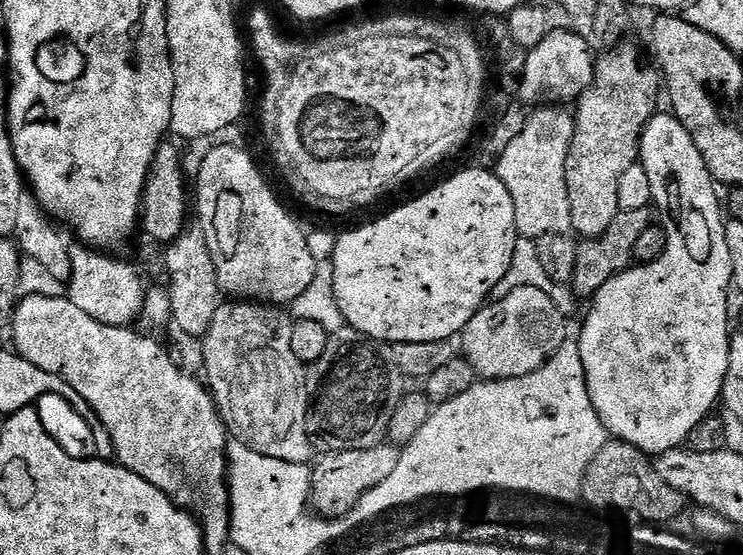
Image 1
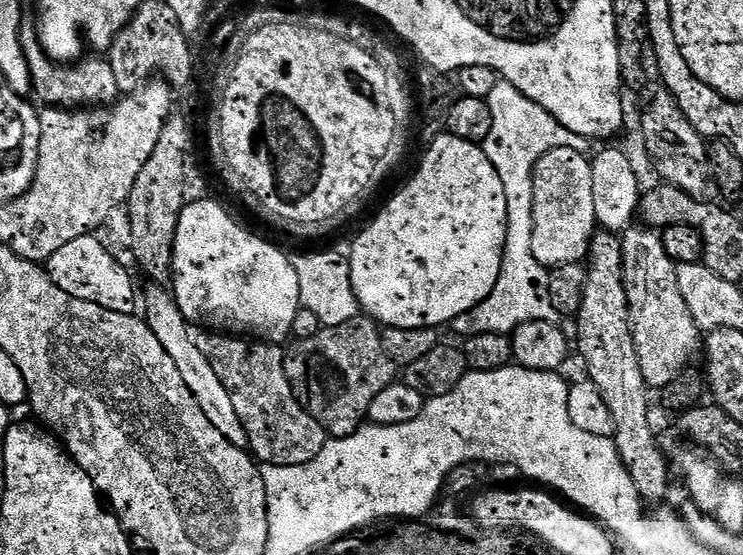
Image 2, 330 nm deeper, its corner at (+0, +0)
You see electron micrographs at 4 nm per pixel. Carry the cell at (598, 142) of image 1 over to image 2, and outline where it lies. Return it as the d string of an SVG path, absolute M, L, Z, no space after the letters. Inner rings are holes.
M597 231L588 247L588 281L580 311L574 317L574 348L580 351L588 367L587 379L598 386L602 402L610 410L614 422L614 439L620 461L626 466L640 499L645 502L660 500L668 492L668 460L656 441L652 429L652 416L648 413L650 389L642 378L638 366L638 350L634 346L632 319L626 298L624 263L622 262L621 237L614 232Z

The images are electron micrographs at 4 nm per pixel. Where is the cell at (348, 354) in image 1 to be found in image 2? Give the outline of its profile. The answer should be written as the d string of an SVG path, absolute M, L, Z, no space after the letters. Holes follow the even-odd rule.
M361 314L350 322L342 322L342 326L321 327L314 338L296 340L293 348L289 347L285 351L284 369L296 401L308 411L310 418L314 418L324 427L329 437L349 436L361 427L370 410L370 402L374 402L374 397L382 394L382 390L386 390L386 386L397 379L398 368L382 346L381 331L381 325Z

